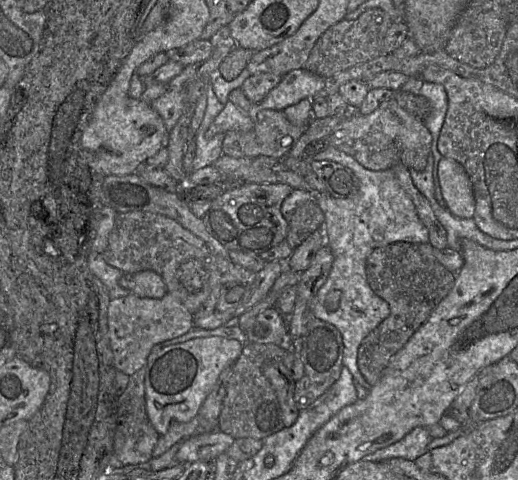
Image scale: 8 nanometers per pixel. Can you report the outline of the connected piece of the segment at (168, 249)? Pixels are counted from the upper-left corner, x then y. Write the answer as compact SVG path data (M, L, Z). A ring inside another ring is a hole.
M133 211L117 214L103 257L109 265L125 274L145 270L155 271L163 278L168 292L177 297L193 315L215 286L223 286L228 282L241 282L252 286L256 279L255 272L214 254L202 239L174 219L152 212ZM189 259L201 261L208 271L208 283L204 284L198 293L188 292L178 279L180 265Z

